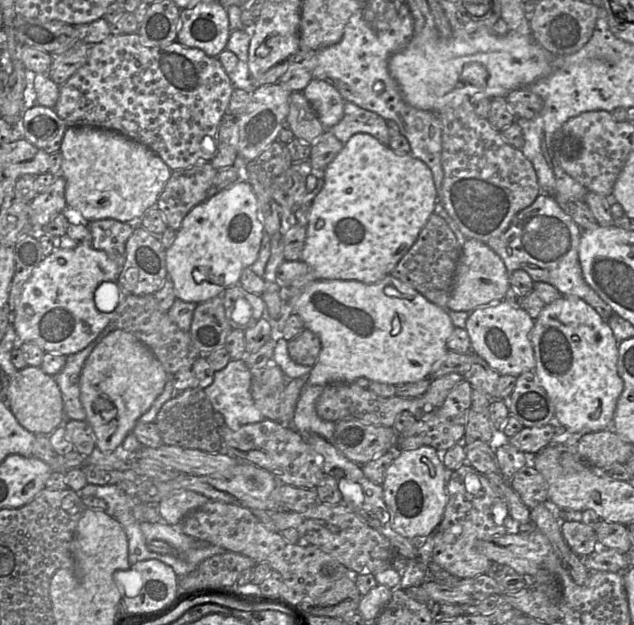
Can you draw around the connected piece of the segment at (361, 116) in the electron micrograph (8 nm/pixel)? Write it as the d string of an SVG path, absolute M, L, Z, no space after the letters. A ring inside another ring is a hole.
M350 101L345 103L344 116L341 121L326 130L343 143L346 143L356 133L368 133L386 146L391 140L387 122L382 116Z

